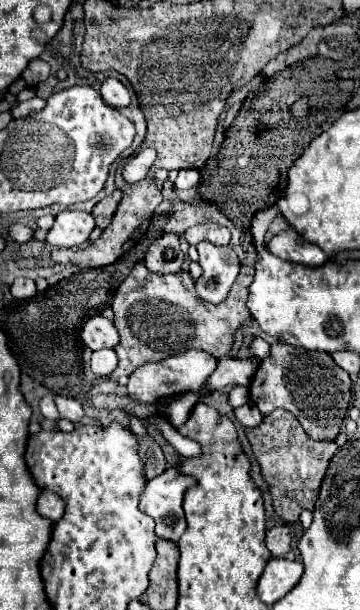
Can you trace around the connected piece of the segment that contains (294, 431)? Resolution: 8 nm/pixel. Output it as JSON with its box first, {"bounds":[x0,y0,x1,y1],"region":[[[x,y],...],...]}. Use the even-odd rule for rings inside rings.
{"bounds":[245,408,339,524],"region":[[[281,408],[265,416],[259,426],[245,428],[245,432],[253,446],[253,454],[261,464],[263,478],[271,488],[275,512],[289,524],[299,522],[303,510],[313,510],[323,476],[339,446],[335,442],[317,442],[309,438],[297,418]]]}

